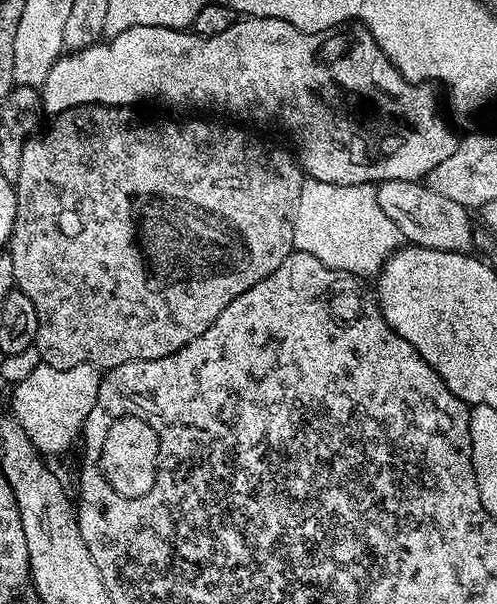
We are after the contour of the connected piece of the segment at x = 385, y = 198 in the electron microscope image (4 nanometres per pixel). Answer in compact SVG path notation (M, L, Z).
M387 179L375 187L377 202L386 216L397 225L408 244L437 249L438 251L470 252L471 242L475 239L475 227L471 224L472 212L457 205L450 197L433 193L419 181L397 181Z

